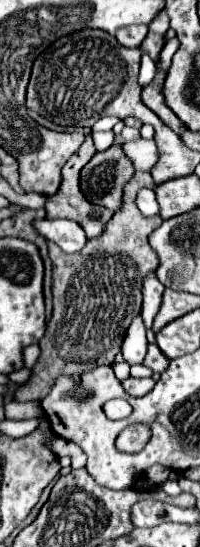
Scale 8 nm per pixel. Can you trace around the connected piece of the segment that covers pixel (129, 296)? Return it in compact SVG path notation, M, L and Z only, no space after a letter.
M138 171L124 187L124 203L122 203L120 211L106 225L104 235L100 235L98 239L90 239L82 251L68 255L58 245L50 243L50 257L54 263L54 313L52 313L46 333L40 341L42 355L40 355L38 363L34 365L34 375L30 377L30 381L26 381L16 391L16 401L42 401L50 393L54 379L58 379L62 375L80 379L86 371L92 371L94 367L114 363L114 357L122 347L122 341L126 337L126 331L128 331L134 315L140 315L140 311L142 311L142 279L146 279L146 275L158 267L158 257L152 251L152 247L148 245L148 235L156 227L162 225L162 219L160 217L144 217L138 211L136 195L144 187L154 189L156 183L150 173Z

